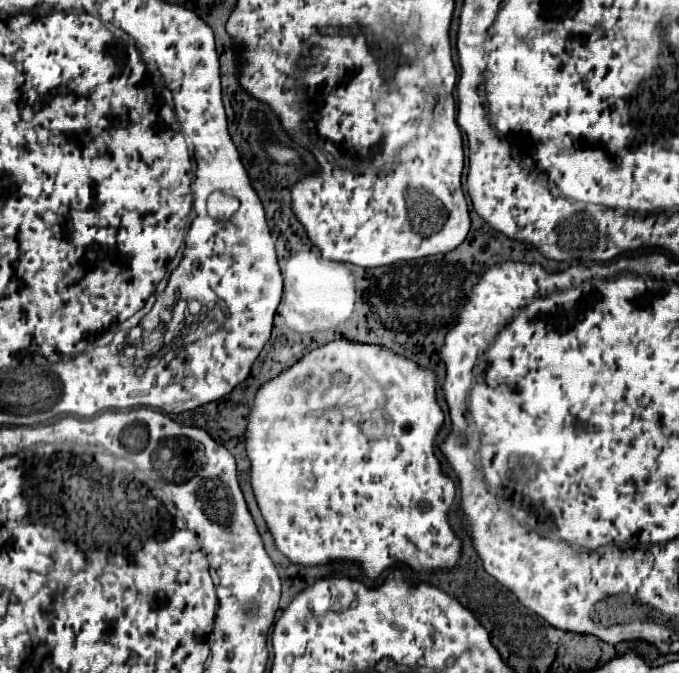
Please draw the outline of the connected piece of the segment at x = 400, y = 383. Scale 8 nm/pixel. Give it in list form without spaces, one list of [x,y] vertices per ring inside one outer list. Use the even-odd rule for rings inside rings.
[[[334,340],[326,346],[316,348],[314,352],[306,352],[298,364],[288,368],[284,374],[272,378],[270,382],[262,384],[262,388],[256,394],[256,402],[250,410],[250,418],[248,418],[246,452],[252,464],[250,468],[252,488],[254,488],[260,512],[268,524],[268,530],[274,536],[276,548],[282,554],[286,554],[294,564],[304,564],[304,566],[326,564],[330,560],[340,560],[344,564],[356,564],[370,580],[376,580],[384,570],[392,566],[410,566],[416,572],[434,572],[434,570],[450,570],[458,562],[460,538],[454,534],[452,526],[448,524],[448,510],[454,504],[456,486],[448,476],[442,474],[440,462],[434,454],[436,436],[444,424],[444,412],[436,402],[434,386],[436,386],[436,376],[432,370],[426,372],[418,368],[414,362],[382,346],[354,344],[348,340]]]

